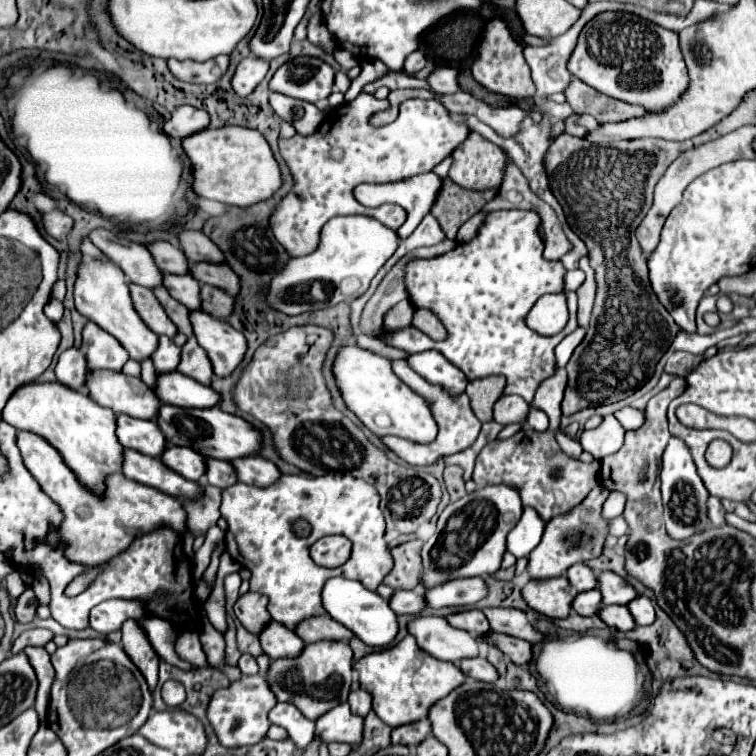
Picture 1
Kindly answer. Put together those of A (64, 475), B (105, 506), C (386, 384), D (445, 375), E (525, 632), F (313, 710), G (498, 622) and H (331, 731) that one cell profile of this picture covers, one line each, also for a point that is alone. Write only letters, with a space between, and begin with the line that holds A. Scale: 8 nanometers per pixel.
A B
C
D
E G
F
H

